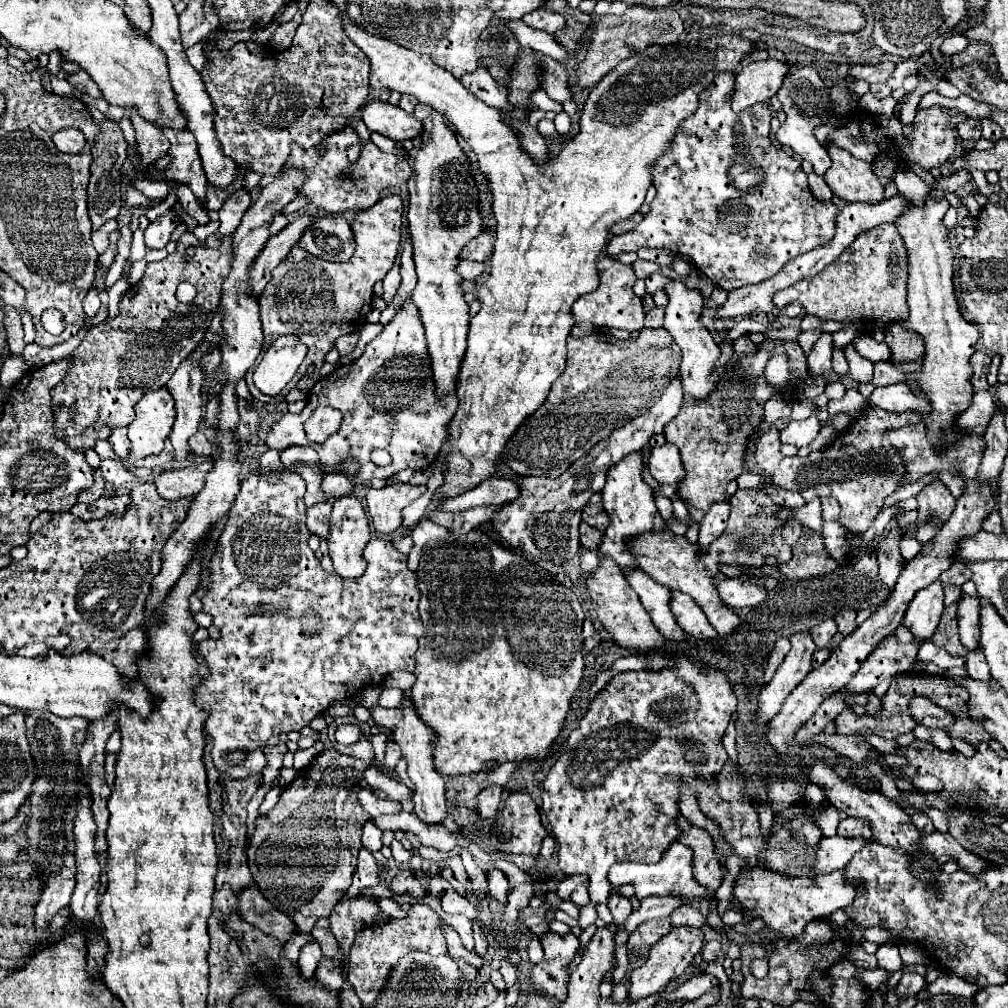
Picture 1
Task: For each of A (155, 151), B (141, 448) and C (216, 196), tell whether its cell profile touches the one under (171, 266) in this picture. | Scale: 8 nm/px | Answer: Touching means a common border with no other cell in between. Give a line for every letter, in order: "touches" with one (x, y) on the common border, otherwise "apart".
A: apart
B: touches (139, 400)
C: apart

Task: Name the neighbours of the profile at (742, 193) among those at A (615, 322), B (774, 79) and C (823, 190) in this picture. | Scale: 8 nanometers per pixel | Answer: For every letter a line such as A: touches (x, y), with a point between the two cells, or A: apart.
A: touches (610, 255)
B: touches (745, 108)
C: touches (812, 192)

